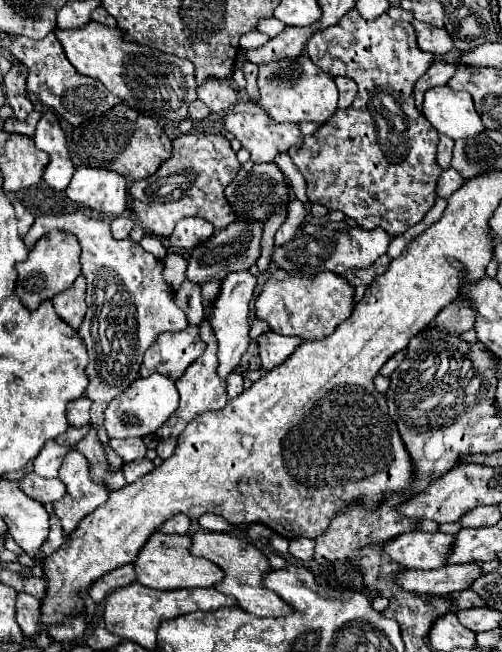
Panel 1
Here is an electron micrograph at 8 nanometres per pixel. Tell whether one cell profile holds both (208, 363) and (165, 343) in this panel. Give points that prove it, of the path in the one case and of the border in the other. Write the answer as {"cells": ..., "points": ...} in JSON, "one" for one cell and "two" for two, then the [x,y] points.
{"cells":"two","points":[[175,381],[184,375],[186,368],[194,360],[202,356],[206,349],[206,343],[199,337],[198,325]]}

